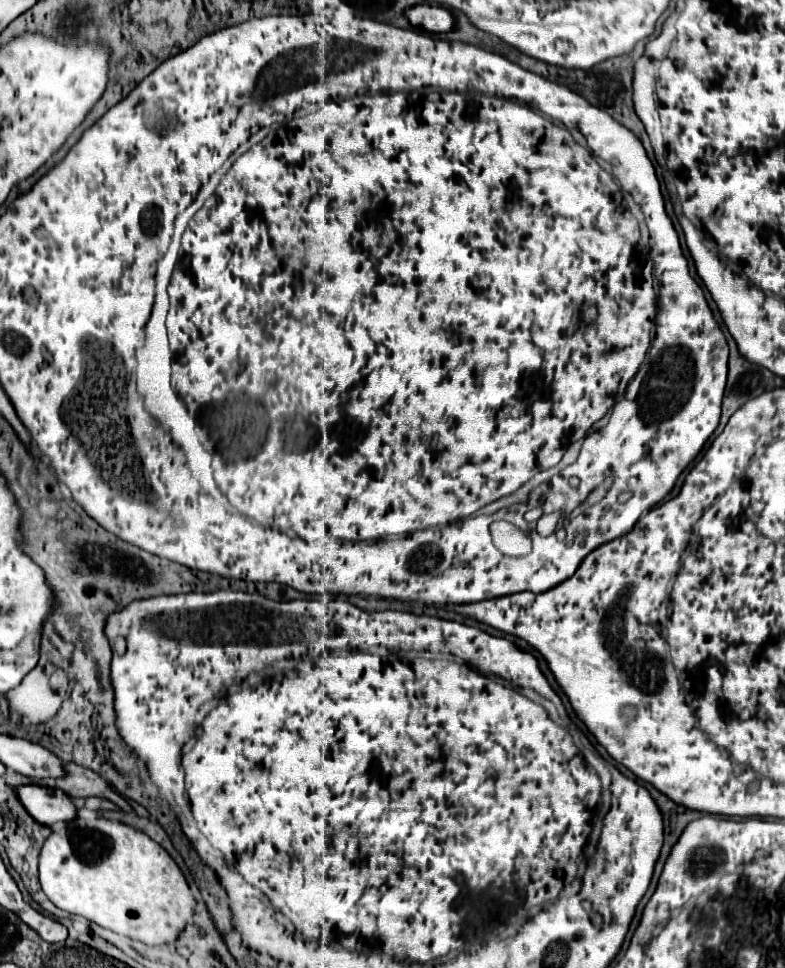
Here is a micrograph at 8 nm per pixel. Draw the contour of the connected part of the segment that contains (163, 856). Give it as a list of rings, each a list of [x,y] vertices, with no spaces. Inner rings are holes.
[[[72,820],[52,826],[50,838],[40,854],[40,884],[44,894],[70,914],[78,914],[116,934],[144,942],[148,946],[172,944],[186,930],[196,910],[196,898],[170,854],[144,832],[114,820]]]

